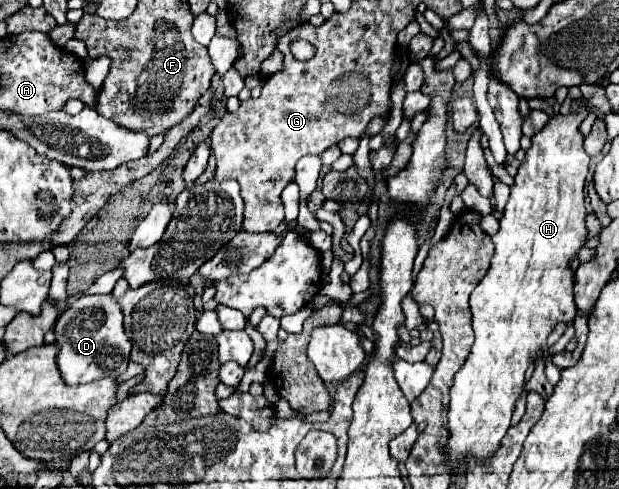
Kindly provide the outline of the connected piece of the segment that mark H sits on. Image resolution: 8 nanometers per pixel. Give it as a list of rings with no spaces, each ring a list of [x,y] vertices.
[[[584,106],[570,116],[554,116],[546,124],[542,132],[532,138],[532,148],[526,152],[526,160],[516,174],[516,184],[512,186],[510,200],[504,208],[504,216],[500,220],[500,230],[492,236],[496,246],[496,254],[492,258],[492,266],[482,282],[470,296],[472,306],[472,326],[476,334],[476,342],[466,364],[454,378],[450,390],[450,406],[448,406],[448,430],[450,440],[446,452],[450,456],[450,470],[458,472],[458,458],[474,456],[478,462],[490,458],[506,430],[510,428],[510,418],[514,412],[514,402],[524,392],[526,386],[526,370],[530,360],[540,354],[542,342],[548,338],[552,328],[558,322],[574,320],[576,302],[572,294],[572,270],[570,260],[576,258],[580,248],[586,244],[588,228],[586,228],[586,208],[584,208],[584,182],[588,174],[590,156],[584,150],[584,136],[578,132],[580,122],[588,116],[588,108]]]

